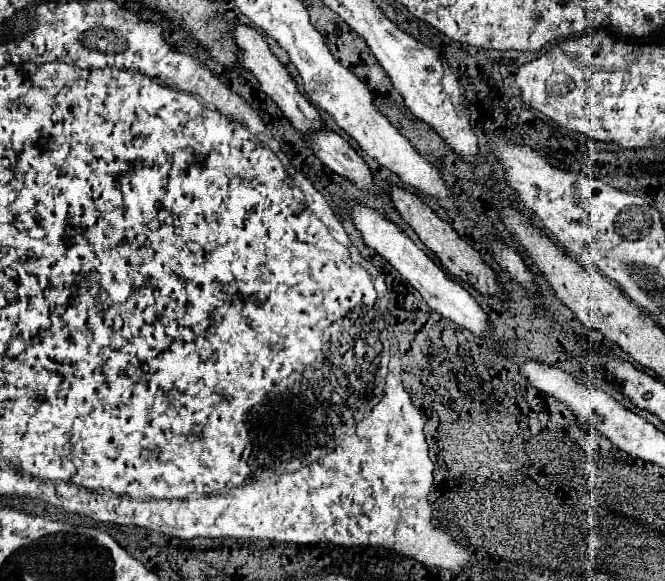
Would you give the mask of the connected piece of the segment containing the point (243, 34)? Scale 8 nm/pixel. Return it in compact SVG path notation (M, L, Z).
M235 23L235 25L233 25L233 31L231 31L229 35L231 35L231 37L235 39L235 43L237 43L241 67L245 67L247 71L251 71L251 73L257 77L261 89L281 107L281 111L285 113L285 117L291 119L293 127L295 127L297 131L301 131L301 133L307 133L309 129L317 127L317 123L321 123L319 111L297 91L297 85L295 85L295 81L291 79L291 75L287 73L287 69L285 69L285 67L279 63L279 59L271 53L265 35L263 35L259 29L255 29L255 27L251 27L251 25L243 25L243 23Z

